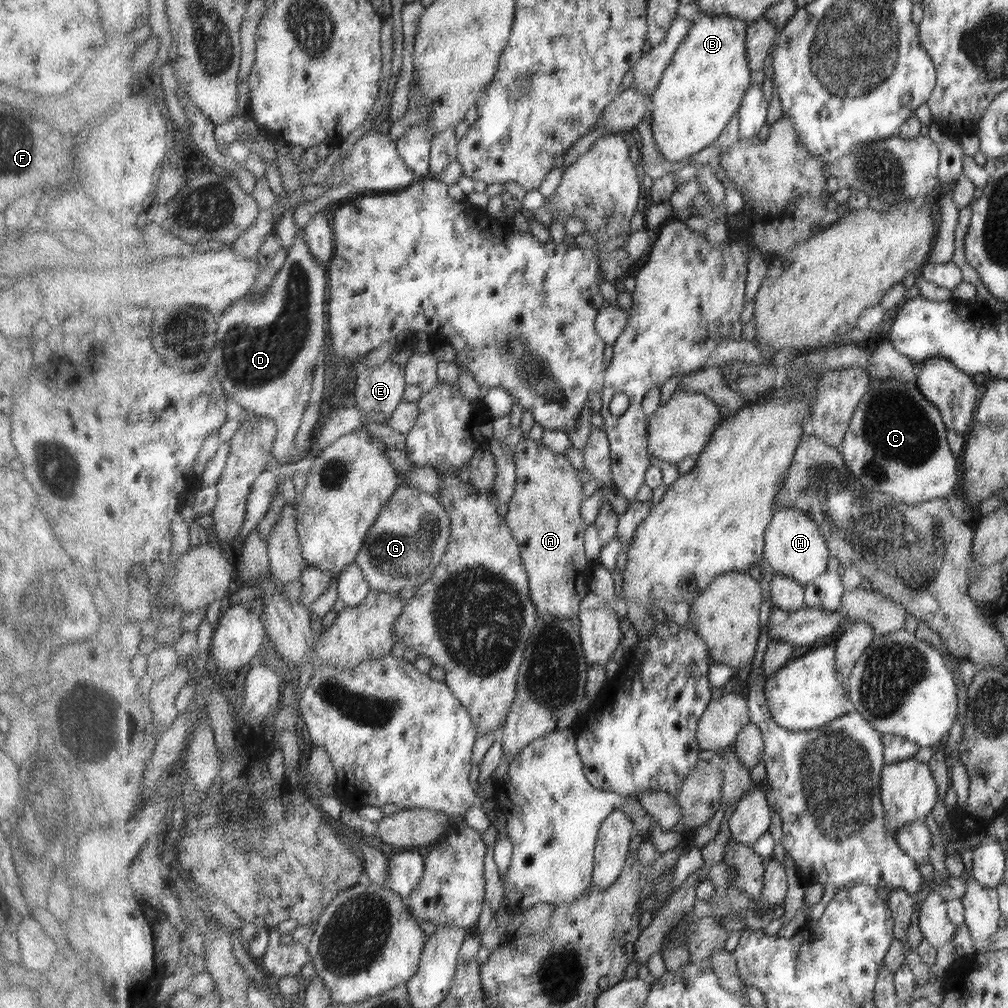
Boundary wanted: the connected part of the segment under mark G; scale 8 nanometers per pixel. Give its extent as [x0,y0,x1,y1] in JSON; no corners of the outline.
[356,485,452,593]

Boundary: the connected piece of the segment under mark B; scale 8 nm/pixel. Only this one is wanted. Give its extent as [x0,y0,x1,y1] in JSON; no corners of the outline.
[652,14,755,162]

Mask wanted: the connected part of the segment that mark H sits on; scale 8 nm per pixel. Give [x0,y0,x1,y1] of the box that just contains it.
[764,508,832,587]

